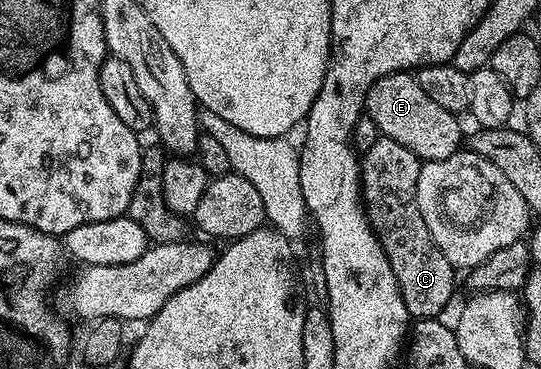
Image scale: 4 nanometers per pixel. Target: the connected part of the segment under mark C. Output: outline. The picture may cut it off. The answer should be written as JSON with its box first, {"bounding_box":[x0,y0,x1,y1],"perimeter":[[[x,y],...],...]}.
{"bounding_box":[361,137,457,320],"perimeter":[[[382,137],[376,138],[376,143],[368,149],[367,152],[362,152],[361,155],[361,178],[363,181],[363,206],[367,208],[367,220],[371,222],[371,228],[375,230],[376,237],[381,241],[381,245],[385,249],[385,253],[389,257],[389,265],[393,269],[393,273],[397,277],[397,285],[401,289],[401,297],[405,301],[405,309],[408,316],[412,320],[417,319],[434,319],[442,316],[443,310],[447,307],[447,302],[451,299],[451,294],[455,291],[455,275],[457,275],[456,268],[452,267],[450,261],[445,257],[445,253],[441,253],[441,249],[433,241],[433,237],[429,233],[429,225],[425,225],[425,217],[421,217],[421,209],[417,205],[417,177],[419,176],[419,169],[421,160],[415,156],[409,149],[405,149],[405,145],[397,145],[397,141],[392,139],[384,139]]]}

